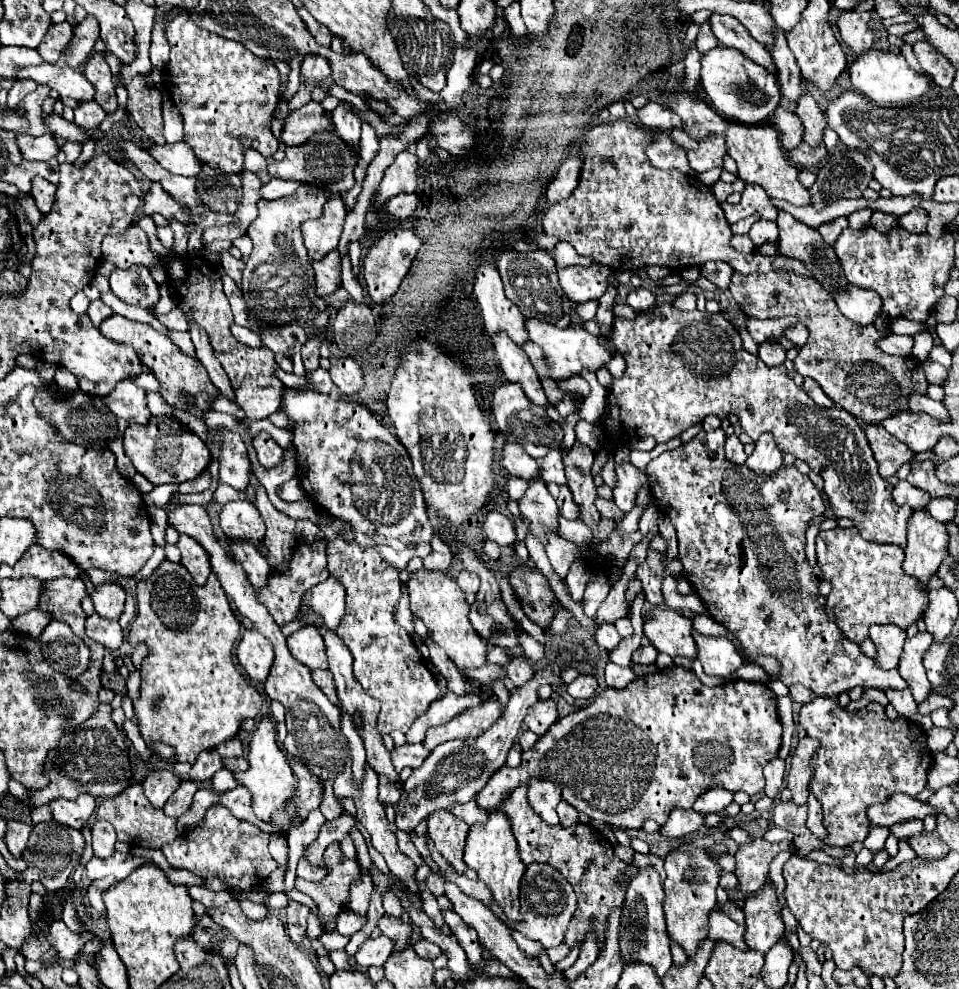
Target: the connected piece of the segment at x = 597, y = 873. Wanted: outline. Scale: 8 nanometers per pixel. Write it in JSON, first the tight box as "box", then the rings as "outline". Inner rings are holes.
{"box":[492,786,626,948],"outline":[[[526,786],[512,790],[510,798],[506,798],[506,802],[502,802],[502,806],[496,806],[492,812],[502,812],[508,816],[508,820],[512,824],[512,834],[518,842],[518,852],[520,852],[520,858],[524,864],[548,862],[556,870],[560,870],[562,876],[566,876],[566,880],[572,884],[572,888],[578,896],[578,908],[574,912],[574,918],[570,920],[564,942],[570,948],[576,944],[576,940],[582,942],[590,928],[590,920],[594,918],[598,924],[598,926],[594,926],[594,930],[598,932],[598,946],[602,948],[608,910],[610,910],[610,906],[622,906],[622,902],[624,902],[624,888],[618,886],[614,882],[614,878],[620,872],[624,872],[626,864],[618,860],[612,844],[602,834],[598,834],[596,828],[592,828],[588,824],[574,824],[574,826],[562,828],[562,826],[550,826],[550,824],[542,822],[542,818],[538,818],[538,814],[534,814],[534,810],[530,810],[526,794],[528,794]]]}

